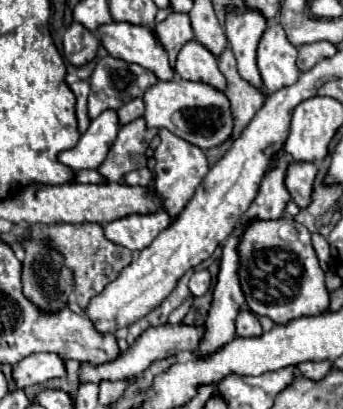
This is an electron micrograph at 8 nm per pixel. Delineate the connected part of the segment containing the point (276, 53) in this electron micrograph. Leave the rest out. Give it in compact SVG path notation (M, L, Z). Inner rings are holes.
M273 23L265 29L257 47L257 65L269 93L293 85L299 77L297 49L289 43L283 27Z

